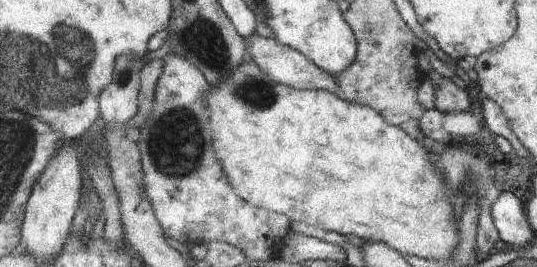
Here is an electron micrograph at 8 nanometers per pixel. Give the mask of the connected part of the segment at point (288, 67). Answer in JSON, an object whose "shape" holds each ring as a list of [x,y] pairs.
{"shape":[[[256,32],[252,34],[252,38],[246,42],[246,50],[250,52],[253,62],[264,70],[266,74],[272,78],[274,84],[282,84],[288,88],[302,89],[322,89],[337,94],[338,81],[331,74],[319,69],[314,62],[310,62],[304,54],[300,54],[297,50],[290,48],[288,45],[281,45],[275,38],[262,38]]]}

